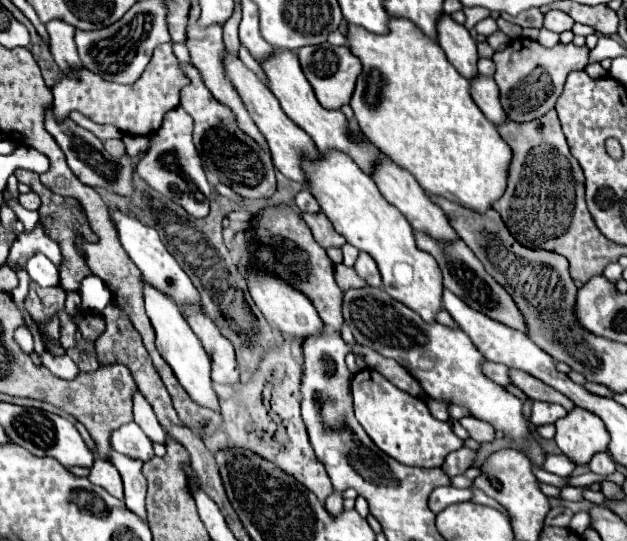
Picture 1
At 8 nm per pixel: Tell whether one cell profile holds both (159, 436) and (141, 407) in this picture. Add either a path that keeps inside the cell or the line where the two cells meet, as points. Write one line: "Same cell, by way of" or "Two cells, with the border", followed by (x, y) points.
Same cell, by way of (151, 422)

